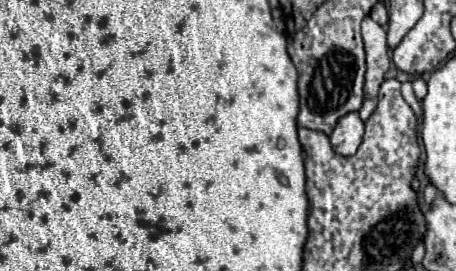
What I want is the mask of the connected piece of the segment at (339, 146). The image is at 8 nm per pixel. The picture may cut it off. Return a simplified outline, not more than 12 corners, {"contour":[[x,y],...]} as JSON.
{"contour":[[356,111],[336,123],[330,143],[338,155],[354,155],[364,123]]}

